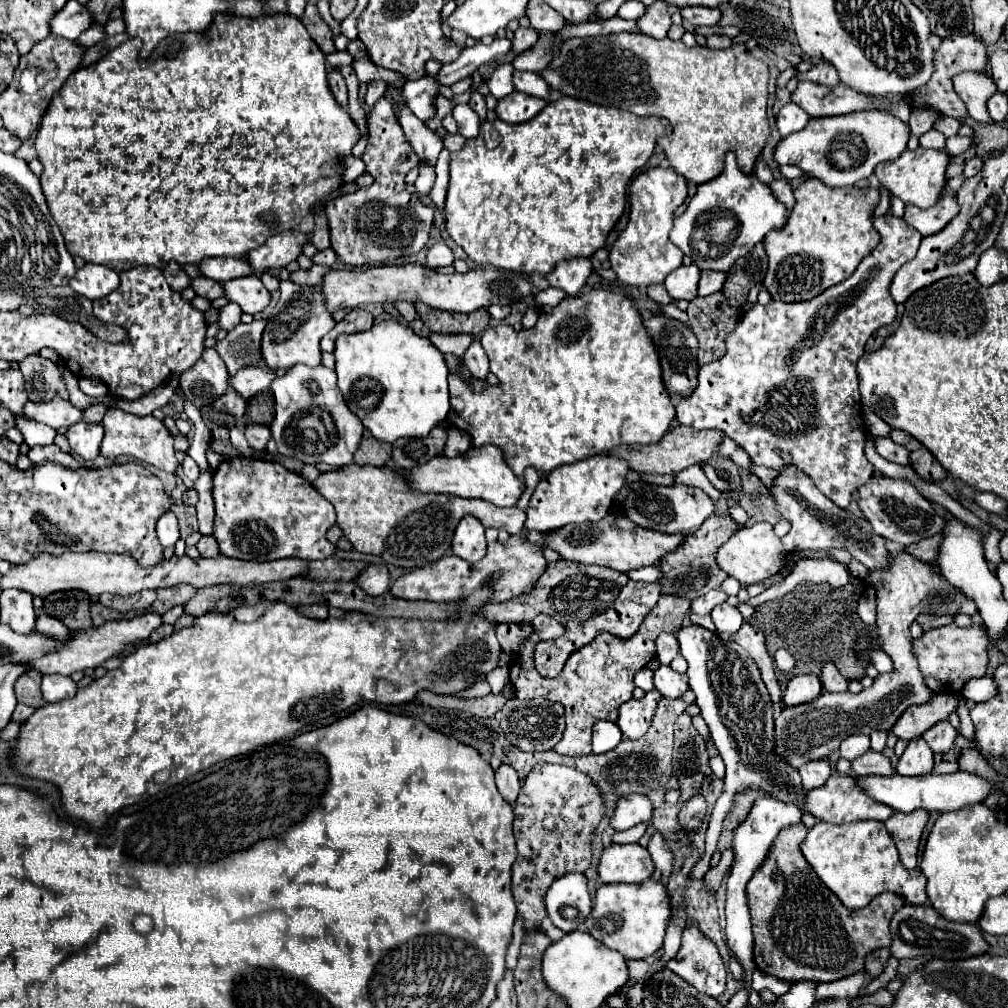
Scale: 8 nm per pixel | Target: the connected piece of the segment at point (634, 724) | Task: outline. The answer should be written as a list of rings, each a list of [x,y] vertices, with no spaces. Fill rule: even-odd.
[[[653,689],[645,693],[643,699],[631,699],[621,705],[617,725],[621,727],[627,739],[641,739],[647,733],[659,701],[661,701],[661,693]]]

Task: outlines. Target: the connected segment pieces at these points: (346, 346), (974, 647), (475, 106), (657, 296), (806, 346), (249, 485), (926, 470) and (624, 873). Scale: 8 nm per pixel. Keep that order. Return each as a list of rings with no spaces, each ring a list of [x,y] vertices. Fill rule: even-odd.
[[[397,319],[375,323],[365,333],[339,335],[335,347],[339,389],[349,409],[375,439],[393,443],[401,437],[425,437],[447,419],[447,363],[443,353]]]
[[[947,625],[947,627],[937,627],[927,633],[923,633],[919,639],[913,639],[913,653],[917,655],[919,671],[923,673],[925,685],[933,693],[947,693],[947,695],[957,695],[961,693],[963,685],[973,679],[973,677],[983,677],[989,657],[987,657],[987,645],[991,639],[985,635],[985,629],[979,625],[971,627],[957,627]]]
[[[473,93],[471,95],[471,101],[469,101],[469,105],[471,105],[471,109],[479,115],[479,119],[481,121],[485,121],[485,113],[487,113],[487,107],[485,107],[485,99],[483,99],[483,95],[481,93]]]
[[[659,283],[659,285],[649,285],[647,287],[647,295],[653,299],[653,301],[657,301],[657,303],[671,303],[671,297],[669,297],[669,293],[665,291],[665,285],[663,283]]]
[[[883,215],[883,217],[877,217],[873,219],[873,227],[879,231],[881,235],[881,243],[859,263],[857,271],[845,279],[845,283],[837,283],[837,287],[831,287],[829,291],[823,291],[823,295],[817,295],[817,299],[811,299],[809,303],[779,303],[779,301],[771,301],[769,305],[755,305],[751,307],[749,311],[743,313],[743,317],[739,319],[735,331],[725,339],[725,345],[727,345],[727,353],[713,361],[713,363],[707,363],[707,365],[701,365],[699,369],[699,385],[697,389],[693,391],[691,397],[685,397],[681,399],[681,403],[677,405],[677,419],[679,423],[685,423],[685,425],[691,425],[695,429],[715,429],[715,431],[721,431],[725,433],[727,437],[731,437],[735,443],[739,443],[747,453],[749,457],[753,459],[755,465],[765,465],[765,467],[773,467],[773,469],[781,469],[785,467],[783,459],[779,457],[779,451],[789,451],[793,455],[793,465],[795,467],[801,467],[805,473],[811,475],[811,479],[815,481],[817,489],[827,495],[833,503],[837,503],[839,507],[847,507],[851,503],[851,497],[853,493],[865,485],[871,475],[873,475],[873,465],[865,459],[865,425],[863,425],[863,419],[861,419],[861,395],[859,395],[859,379],[857,379],[857,371],[855,371],[855,363],[859,361],[859,357],[865,353],[865,343],[867,339],[883,325],[889,325],[895,321],[897,317],[897,305],[889,293],[889,287],[891,287],[891,281],[895,277],[895,273],[901,269],[901,265],[905,265],[907,261],[911,261],[919,249],[919,243],[921,243],[921,233],[911,227],[905,219],[897,219],[893,215]]]
[[[235,457],[225,459],[213,479],[215,525],[213,535],[225,557],[249,561],[275,559],[327,559],[335,545],[327,539],[327,529],[335,525],[335,507],[317,493],[301,475],[287,471],[281,463]]]
[[[891,431],[891,439],[899,445],[903,445],[909,451],[909,465],[927,481],[941,481],[947,477],[947,471],[937,463],[937,459],[913,437],[909,437],[905,431]]]
[[[637,843],[605,847],[599,863],[601,883],[643,883],[653,871],[649,851]]]

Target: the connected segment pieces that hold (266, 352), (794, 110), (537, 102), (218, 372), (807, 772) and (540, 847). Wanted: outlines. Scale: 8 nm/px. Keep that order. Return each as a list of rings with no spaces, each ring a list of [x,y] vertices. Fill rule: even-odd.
[[[287,279],[281,281],[281,297],[273,309],[273,315],[267,321],[263,333],[263,361],[271,369],[289,369],[297,363],[317,367],[321,365],[321,347],[319,341],[335,327],[335,319],[331,311],[325,307],[325,297],[321,287],[297,285],[295,281]]]
[[[787,103],[781,107],[779,115],[777,115],[777,129],[781,133],[781,137],[787,137],[795,131],[801,131],[809,121],[809,115],[795,103]]]
[[[513,91],[507,97],[497,101],[495,113],[505,123],[525,123],[525,121],[533,119],[545,105],[547,105],[547,101],[543,101],[539,97],[531,97],[521,91]]]
[[[205,349],[193,367],[179,377],[181,391],[195,407],[211,405],[215,399],[225,395],[229,387],[229,373],[225,363],[219,359],[215,349]]]
[[[813,761],[807,763],[805,767],[799,769],[799,775],[803,779],[803,789],[813,789],[813,787],[821,787],[829,775],[831,775],[831,767],[827,761]]]
[[[539,763],[531,769],[531,773],[525,777],[525,783],[521,787],[521,793],[513,805],[515,811],[515,843],[517,843],[517,861],[513,865],[513,897],[517,903],[517,915],[525,919],[525,929],[539,927],[545,911],[545,891],[549,885],[567,873],[585,873],[591,865],[591,845],[595,829],[599,827],[601,819],[605,817],[603,809],[603,797],[599,793],[599,787],[593,783],[593,779],[577,769],[565,767],[565,765],[551,765],[551,763]]]

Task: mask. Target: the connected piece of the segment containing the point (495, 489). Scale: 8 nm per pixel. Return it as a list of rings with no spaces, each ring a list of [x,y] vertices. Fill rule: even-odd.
[[[483,445],[481,449],[471,447],[465,455],[459,455],[455,459],[439,455],[421,467],[413,467],[411,471],[399,471],[399,473],[403,473],[409,479],[413,489],[419,489],[423,493],[431,491],[431,493],[475,497],[491,501],[497,507],[513,507],[525,491],[523,479],[511,471],[511,467],[505,463],[503,451],[495,445]]]

